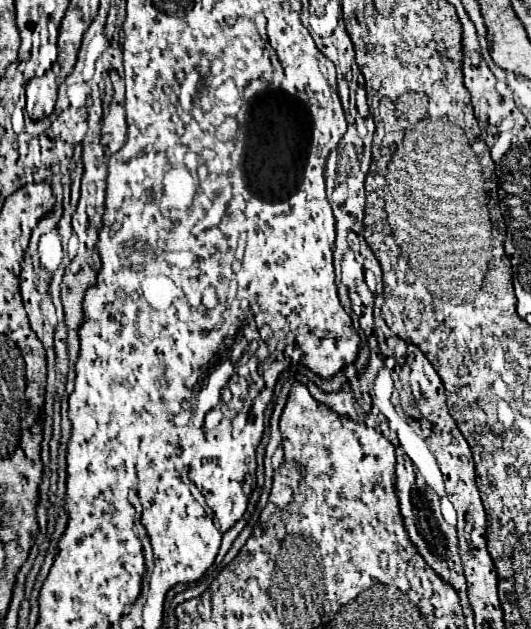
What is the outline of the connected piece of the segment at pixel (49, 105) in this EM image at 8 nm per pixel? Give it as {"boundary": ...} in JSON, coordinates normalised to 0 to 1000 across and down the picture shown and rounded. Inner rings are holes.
{"boundary":[[[90,113],[79,122],[64,122],[49,138],[49,176],[56,186],[90,186],[102,176],[105,164],[105,141],[109,141],[109,122]]]}

